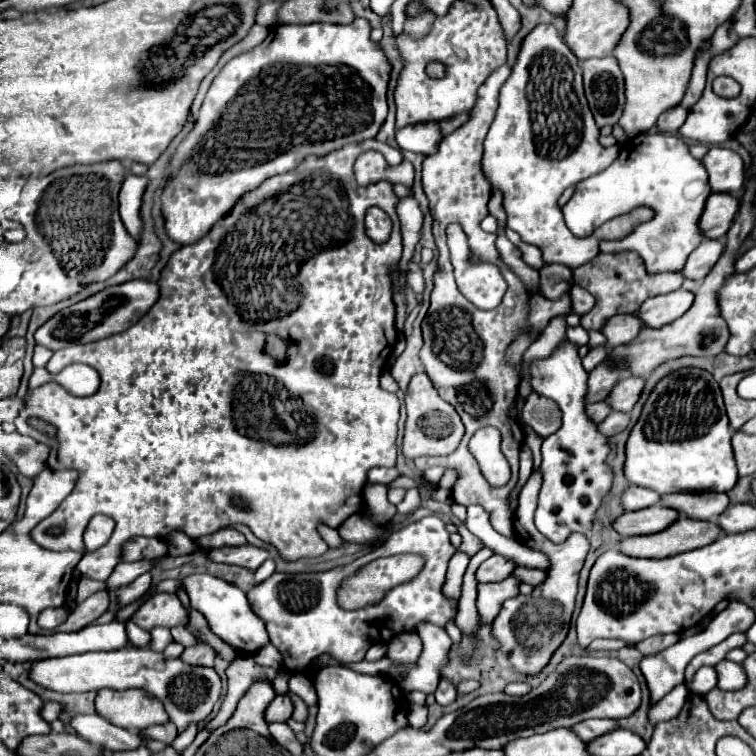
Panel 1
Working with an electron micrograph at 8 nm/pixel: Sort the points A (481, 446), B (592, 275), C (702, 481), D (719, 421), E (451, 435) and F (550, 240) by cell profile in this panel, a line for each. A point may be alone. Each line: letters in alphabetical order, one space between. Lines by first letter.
A
B
C D
E
F

